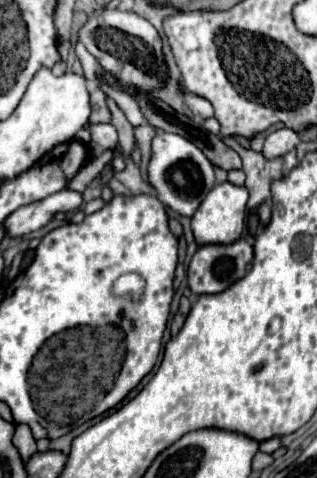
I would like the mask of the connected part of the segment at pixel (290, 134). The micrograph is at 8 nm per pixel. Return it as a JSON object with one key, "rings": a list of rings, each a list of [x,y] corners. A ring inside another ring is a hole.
{"rings":[[[282,128],[282,130],[268,134],[262,154],[266,160],[274,160],[274,158],[280,158],[280,156],[288,154],[290,150],[294,150],[298,142],[300,142],[300,136],[294,130]]]}

